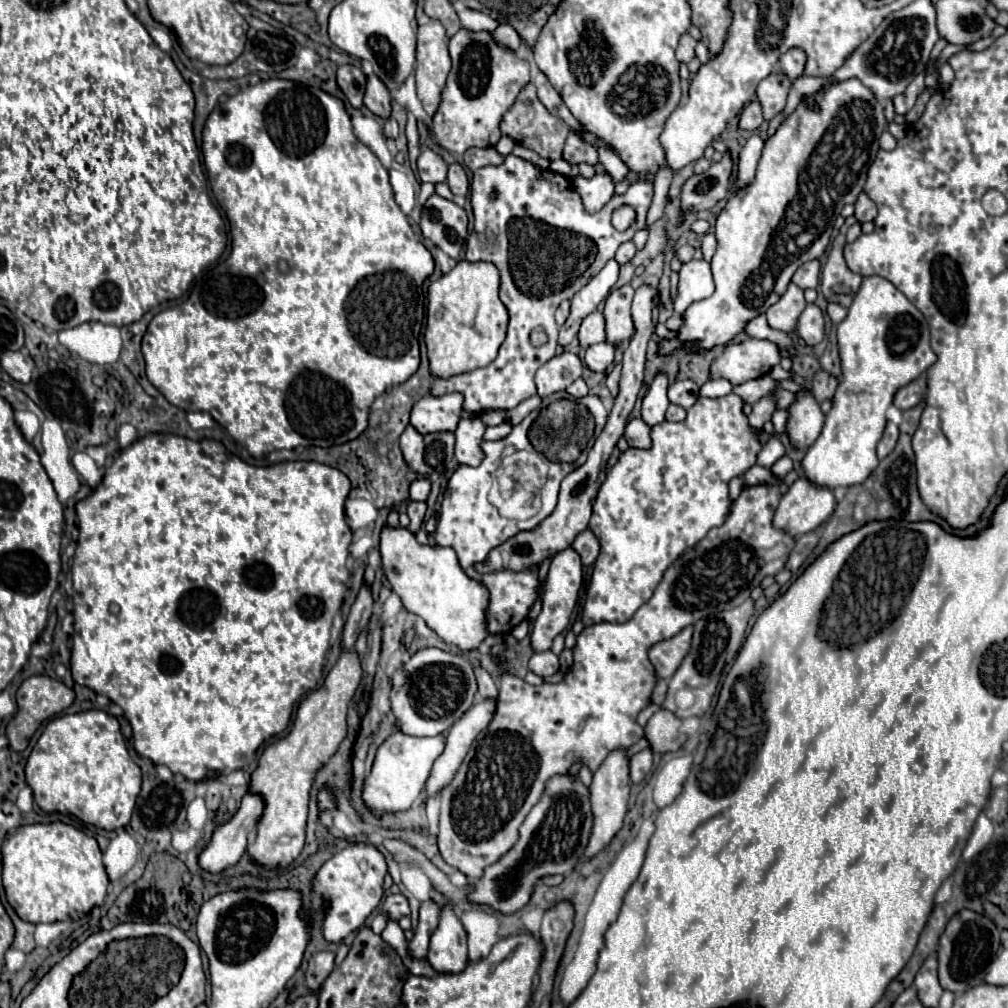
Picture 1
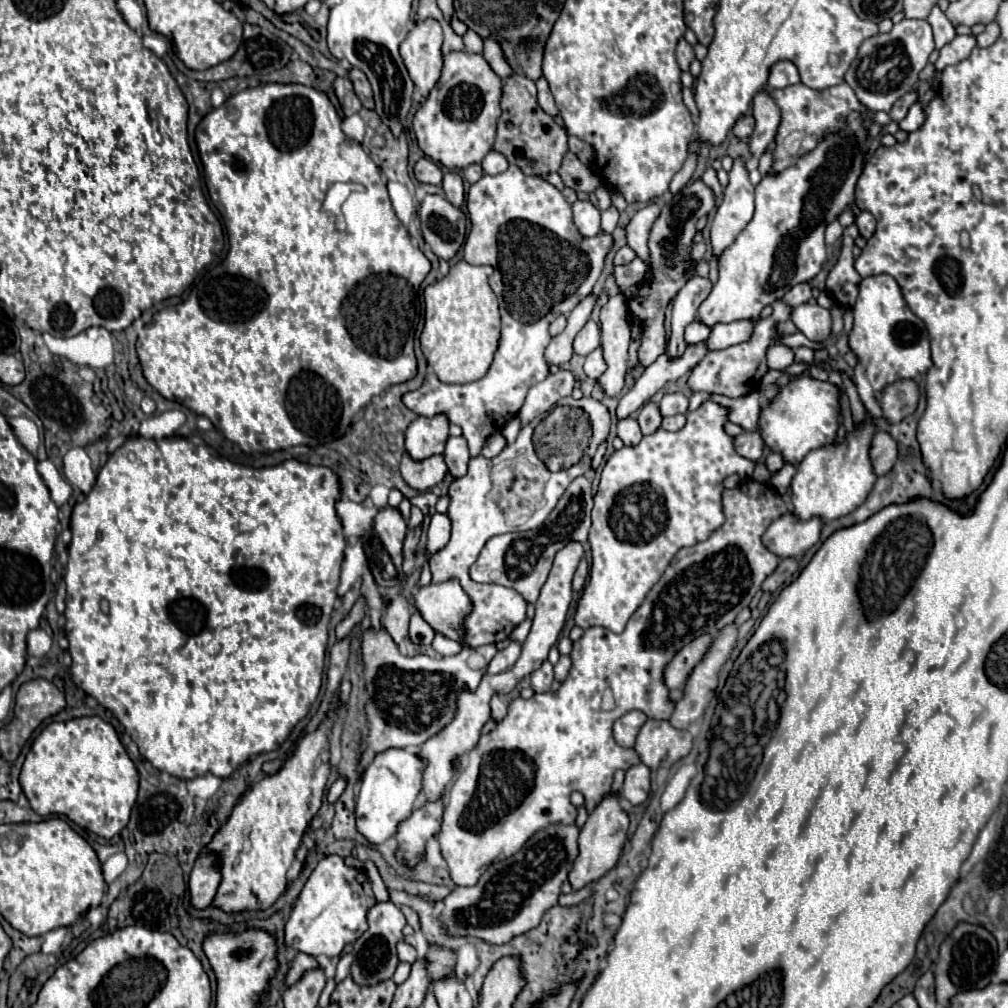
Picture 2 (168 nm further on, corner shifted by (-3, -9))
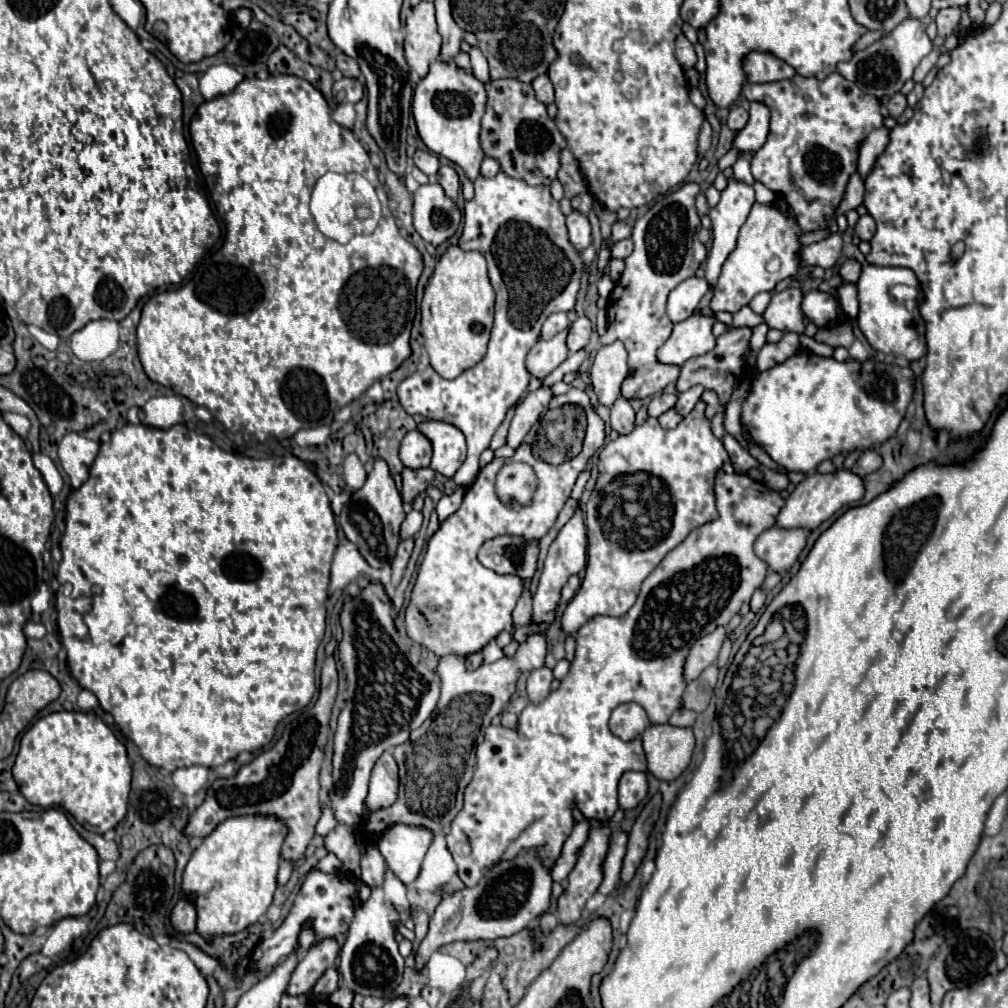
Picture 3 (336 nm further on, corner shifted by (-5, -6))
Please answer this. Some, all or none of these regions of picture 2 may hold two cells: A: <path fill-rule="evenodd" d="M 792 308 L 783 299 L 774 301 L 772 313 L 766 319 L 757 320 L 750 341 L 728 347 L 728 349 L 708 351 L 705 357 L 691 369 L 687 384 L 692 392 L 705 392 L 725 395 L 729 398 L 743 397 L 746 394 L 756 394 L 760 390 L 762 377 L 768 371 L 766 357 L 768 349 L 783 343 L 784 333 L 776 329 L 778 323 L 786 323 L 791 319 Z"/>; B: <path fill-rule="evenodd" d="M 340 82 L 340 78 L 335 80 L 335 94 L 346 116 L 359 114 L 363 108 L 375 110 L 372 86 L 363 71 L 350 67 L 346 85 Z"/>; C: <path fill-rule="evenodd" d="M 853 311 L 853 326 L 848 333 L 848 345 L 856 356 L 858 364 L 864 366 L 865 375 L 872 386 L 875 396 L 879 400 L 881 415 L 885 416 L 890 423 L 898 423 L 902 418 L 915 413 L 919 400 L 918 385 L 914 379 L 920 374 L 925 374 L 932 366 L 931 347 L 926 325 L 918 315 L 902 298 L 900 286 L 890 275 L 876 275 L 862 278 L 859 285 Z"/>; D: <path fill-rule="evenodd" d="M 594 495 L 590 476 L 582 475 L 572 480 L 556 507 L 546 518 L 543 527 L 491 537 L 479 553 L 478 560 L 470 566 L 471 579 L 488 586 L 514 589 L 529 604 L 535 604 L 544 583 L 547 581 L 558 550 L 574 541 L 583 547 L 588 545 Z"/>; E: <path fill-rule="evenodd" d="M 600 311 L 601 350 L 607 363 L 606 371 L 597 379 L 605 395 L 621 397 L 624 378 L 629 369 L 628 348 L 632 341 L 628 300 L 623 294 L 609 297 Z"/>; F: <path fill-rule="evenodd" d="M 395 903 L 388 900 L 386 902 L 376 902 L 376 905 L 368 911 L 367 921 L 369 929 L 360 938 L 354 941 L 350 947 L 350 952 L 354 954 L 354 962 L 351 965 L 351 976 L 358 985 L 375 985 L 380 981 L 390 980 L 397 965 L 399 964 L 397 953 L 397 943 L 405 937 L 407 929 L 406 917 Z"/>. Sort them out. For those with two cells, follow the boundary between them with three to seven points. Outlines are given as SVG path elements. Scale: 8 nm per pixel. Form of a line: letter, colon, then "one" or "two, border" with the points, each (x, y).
A: one
B: two, border (348, 78), (355, 93), (363, 107)
C: two, border (913, 380), (910, 378), (895, 380), (878, 397)
D: one
E: one
F: one

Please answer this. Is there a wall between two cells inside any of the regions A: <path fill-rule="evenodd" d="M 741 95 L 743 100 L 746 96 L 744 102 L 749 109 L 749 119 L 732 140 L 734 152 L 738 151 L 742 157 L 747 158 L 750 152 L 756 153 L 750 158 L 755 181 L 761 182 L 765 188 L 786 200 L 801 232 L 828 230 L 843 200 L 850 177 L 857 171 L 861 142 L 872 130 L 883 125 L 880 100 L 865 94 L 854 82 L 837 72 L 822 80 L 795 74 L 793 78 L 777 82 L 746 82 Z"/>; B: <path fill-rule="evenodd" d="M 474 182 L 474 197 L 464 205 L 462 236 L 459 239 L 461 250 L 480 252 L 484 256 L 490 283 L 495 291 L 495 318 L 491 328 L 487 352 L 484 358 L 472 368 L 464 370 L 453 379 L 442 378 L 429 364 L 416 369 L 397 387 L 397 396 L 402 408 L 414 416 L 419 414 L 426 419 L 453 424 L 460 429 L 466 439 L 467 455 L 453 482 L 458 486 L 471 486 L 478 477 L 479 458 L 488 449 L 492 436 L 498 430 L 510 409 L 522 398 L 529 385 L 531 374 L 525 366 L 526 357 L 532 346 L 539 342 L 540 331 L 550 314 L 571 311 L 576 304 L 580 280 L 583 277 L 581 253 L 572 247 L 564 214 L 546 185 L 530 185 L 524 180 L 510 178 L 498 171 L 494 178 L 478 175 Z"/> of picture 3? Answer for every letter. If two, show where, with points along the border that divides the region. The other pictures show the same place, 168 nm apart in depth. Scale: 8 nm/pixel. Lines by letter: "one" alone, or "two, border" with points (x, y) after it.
A: two, border (747, 104), (751, 101), (760, 101), (769, 111), (769, 124), (765, 142), (755, 152)
B: one

